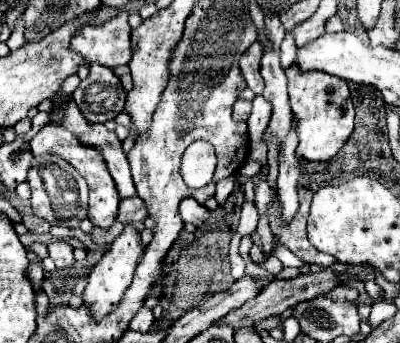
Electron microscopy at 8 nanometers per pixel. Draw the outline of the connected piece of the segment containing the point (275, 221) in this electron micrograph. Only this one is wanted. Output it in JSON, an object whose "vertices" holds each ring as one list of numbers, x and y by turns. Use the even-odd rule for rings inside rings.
{"vertices":[[299,187,297,191,299,191,299,211,291,221,285,221,281,217,281,207,277,203,277,197,275,197,273,205,267,209,271,233,279,239,279,243,283,247,287,247,291,253,295,253,301,261,337,261,333,255,321,253,309,243,305,225,307,225,307,215,309,215,313,191,309,191,305,187]]}

